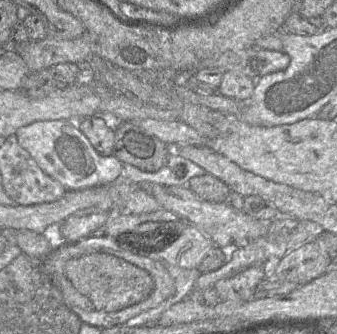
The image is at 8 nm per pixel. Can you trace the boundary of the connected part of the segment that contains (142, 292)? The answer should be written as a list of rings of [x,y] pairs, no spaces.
[[[85,253],[67,261],[65,274],[73,286],[83,295],[87,296],[96,310],[113,312],[145,300],[154,289],[151,275],[124,259],[106,253]]]

